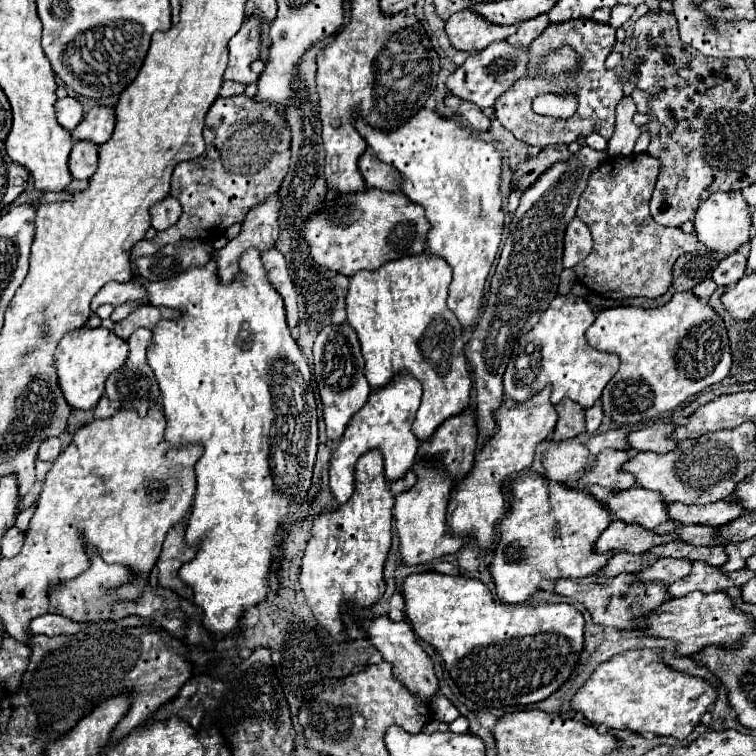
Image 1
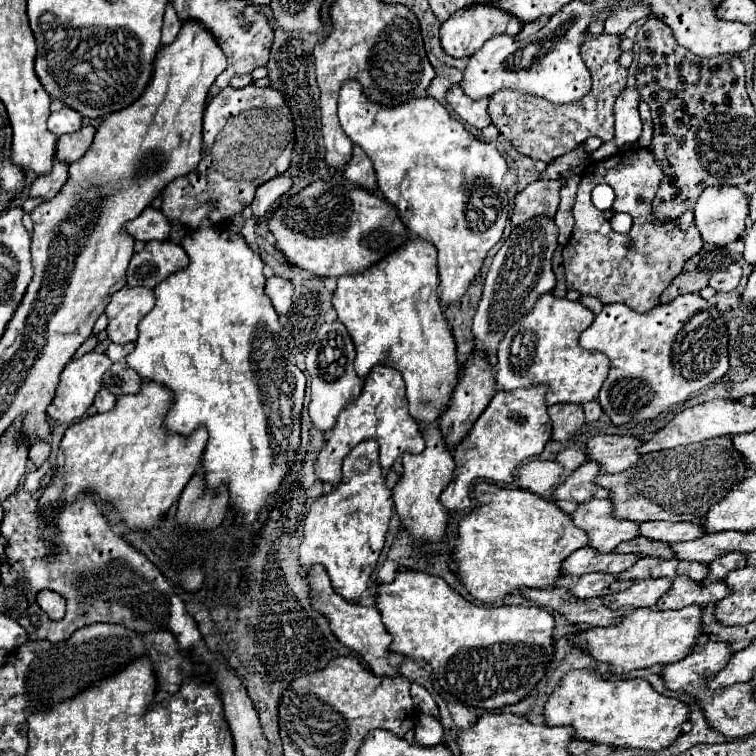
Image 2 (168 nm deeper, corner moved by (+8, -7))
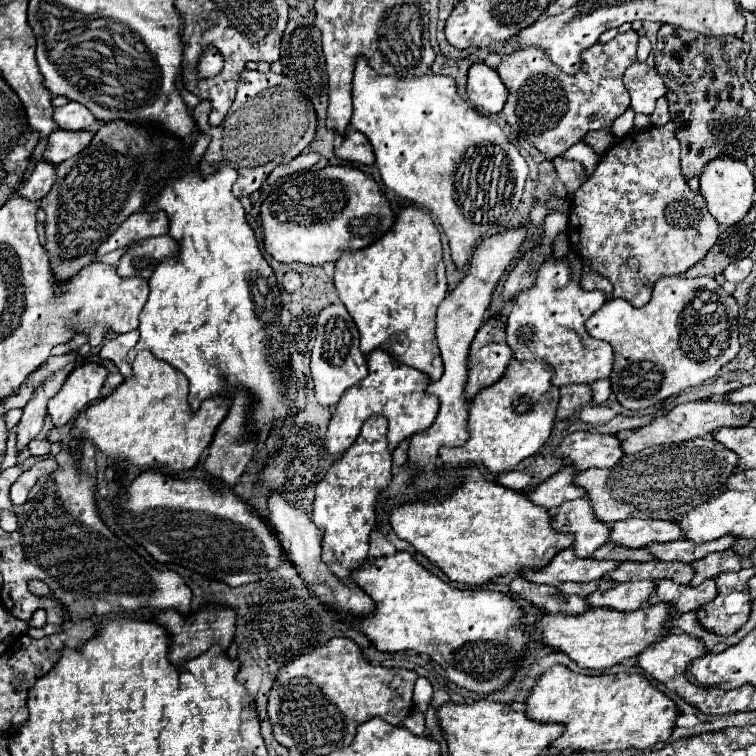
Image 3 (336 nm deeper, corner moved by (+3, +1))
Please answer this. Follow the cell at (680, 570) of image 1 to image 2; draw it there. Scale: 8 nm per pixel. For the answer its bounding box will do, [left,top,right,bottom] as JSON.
[604,578,672,608]

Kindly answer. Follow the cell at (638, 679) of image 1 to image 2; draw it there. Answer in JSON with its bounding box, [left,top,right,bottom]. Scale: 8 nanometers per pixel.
[544,670,690,748]

